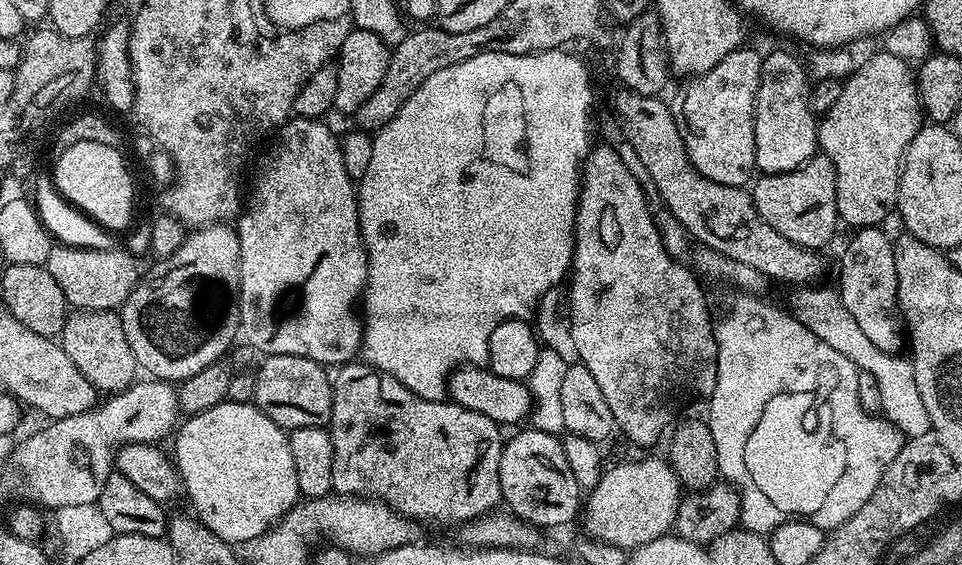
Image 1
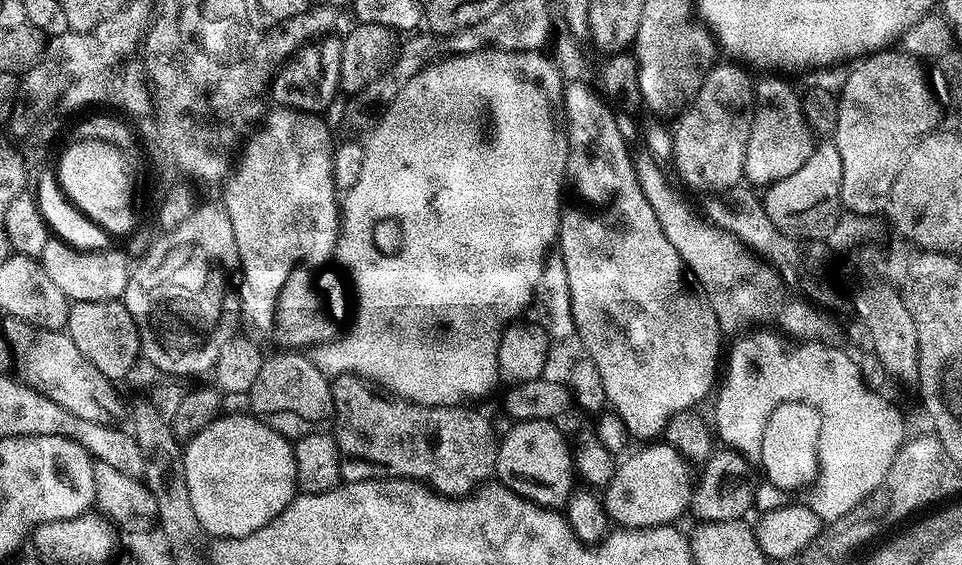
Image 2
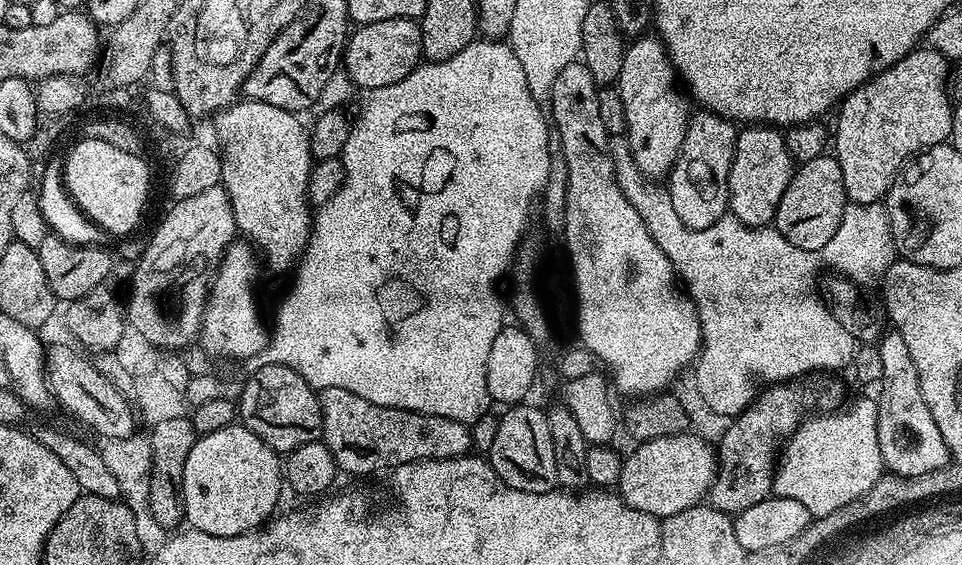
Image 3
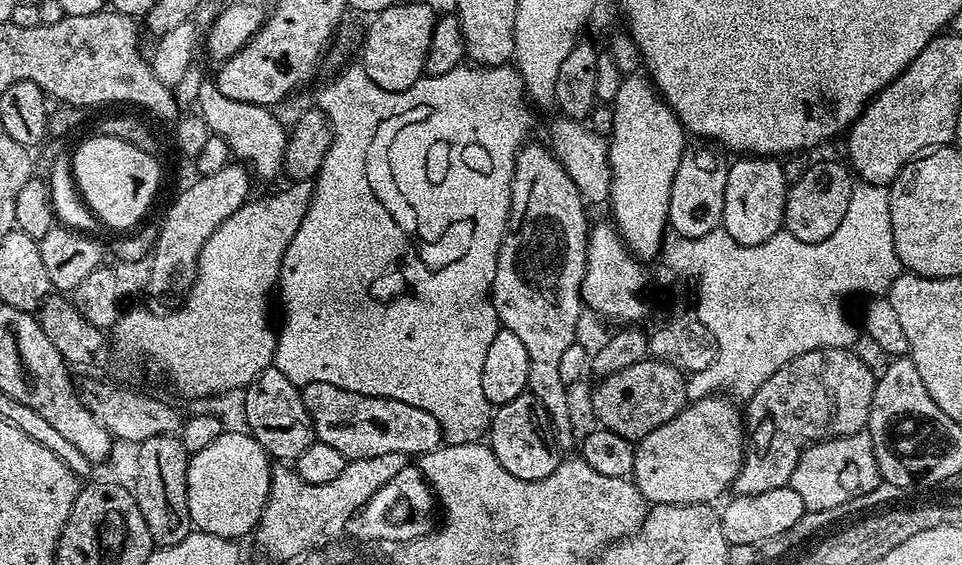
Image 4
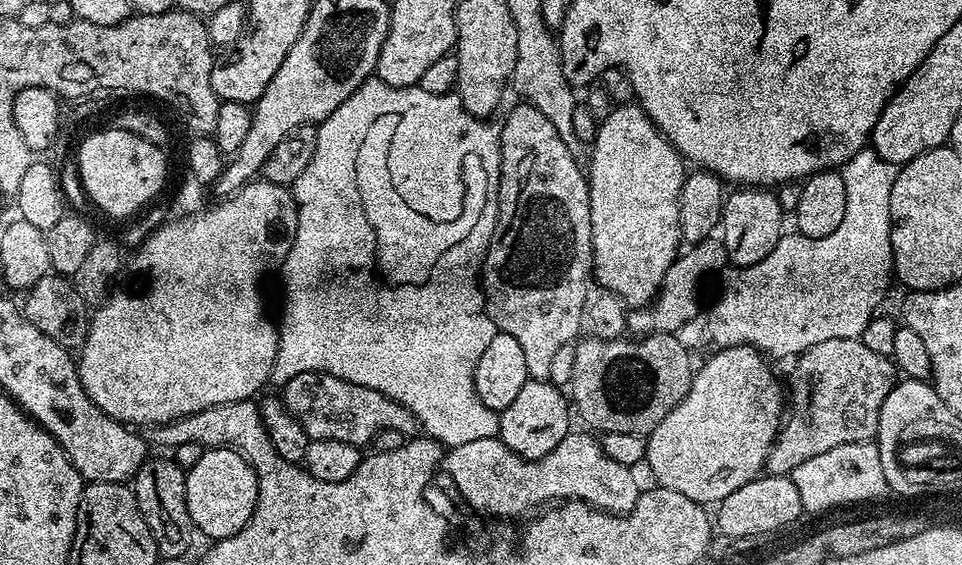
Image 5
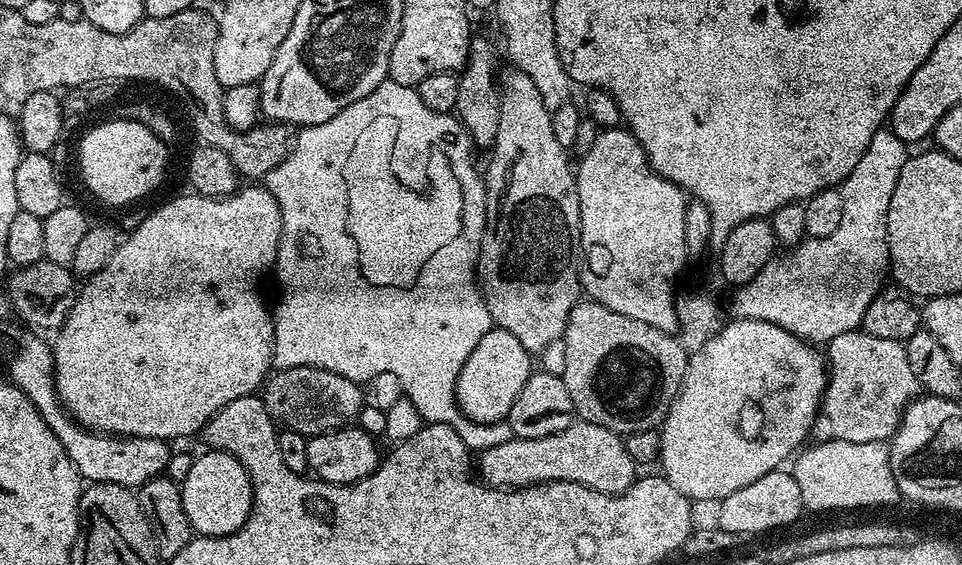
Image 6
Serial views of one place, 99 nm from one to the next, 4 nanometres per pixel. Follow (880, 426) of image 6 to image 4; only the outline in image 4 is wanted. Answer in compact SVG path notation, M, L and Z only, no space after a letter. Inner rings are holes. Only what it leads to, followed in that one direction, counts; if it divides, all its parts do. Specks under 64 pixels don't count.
M819 348L818 350L810 350L806 354L798 354L798 358L794 358L786 366L782 366L782 370L778 370L774 374L770 374L770 378L766 378L766 382L762 382L762 386L756 388L756 393L748 397L746 401L746 444L744 449L744 461L738 470L736 480L732 484L731 491L737 496L749 496L750 494L763 494L765 490L778 490L779 488L789 487L792 479L792 471L796 468L801 454L811 447L813 444L819 443L821 440L836 440L840 436L853 436L856 432L865 431L868 427L868 419L870 418L870 406L874 398L874 390L878 379L877 373L872 373L872 368L864 360L859 360L855 356L855 351L846 348Z

